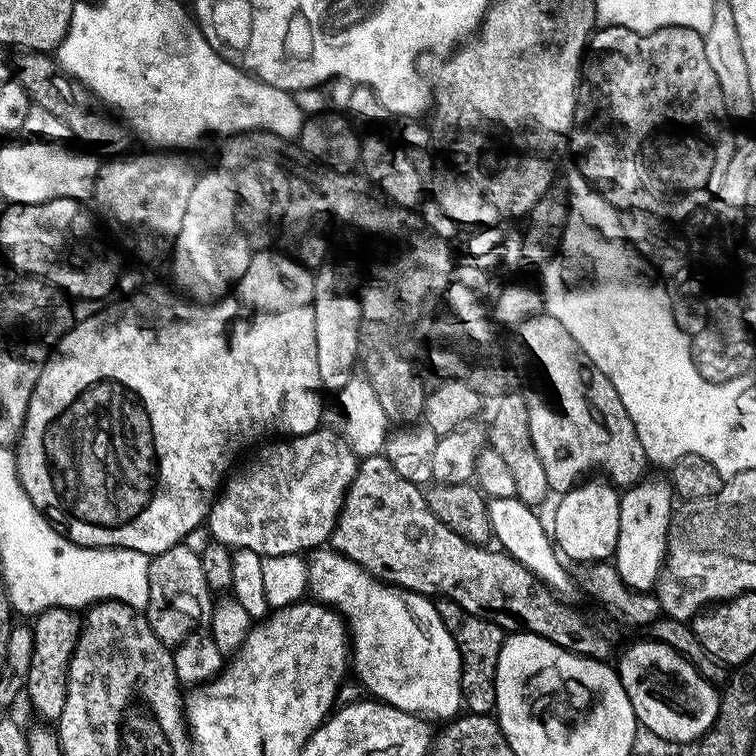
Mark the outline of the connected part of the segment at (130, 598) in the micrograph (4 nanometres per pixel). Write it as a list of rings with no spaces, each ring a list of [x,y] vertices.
[[[27,498],[21,499],[12,512],[12,564],[16,564],[16,600],[12,607],[29,618],[39,616],[47,608],[84,610],[102,600],[117,600],[137,610],[147,609],[149,559],[146,554],[129,548],[78,546],[65,538],[41,509],[34,508]]]

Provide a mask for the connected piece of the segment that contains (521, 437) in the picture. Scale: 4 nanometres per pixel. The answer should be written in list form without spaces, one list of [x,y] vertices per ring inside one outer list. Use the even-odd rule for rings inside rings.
[[[508,390],[495,401],[496,409],[492,412],[492,421],[486,424],[486,440],[498,455],[506,462],[510,474],[514,477],[515,497],[523,504],[537,506],[550,496],[546,482],[546,469],[542,467],[542,458],[538,458],[538,450],[534,450],[534,441],[530,439],[530,410],[526,410],[524,392]]]

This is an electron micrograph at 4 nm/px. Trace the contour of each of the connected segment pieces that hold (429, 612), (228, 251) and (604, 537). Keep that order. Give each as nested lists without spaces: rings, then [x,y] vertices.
[[[320,546],[306,556],[308,566],[308,592],[319,603],[335,608],[346,621],[350,637],[350,664],[359,681],[375,699],[398,710],[419,716],[429,722],[448,722],[461,711],[460,651],[452,631],[442,622],[435,603],[420,592],[411,592],[386,584],[371,576],[331,546]]]
[[[228,170],[197,175],[190,194],[182,230],[170,253],[175,287],[196,302],[215,302],[246,274],[254,255],[236,223],[236,182]]]
[[[604,478],[585,479],[575,488],[563,493],[557,499],[560,501],[556,504],[552,524],[550,520],[550,532],[557,549],[569,561],[577,560],[581,566],[611,561],[616,555],[618,546],[620,498],[621,493]]]

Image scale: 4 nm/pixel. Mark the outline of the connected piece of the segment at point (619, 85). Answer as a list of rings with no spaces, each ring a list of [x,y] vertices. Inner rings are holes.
[[[617,24],[600,26],[593,31],[582,61],[580,87],[576,89],[576,113],[572,119],[570,152],[576,155],[575,167],[580,175],[588,179],[588,183],[606,202],[610,202],[613,208],[646,212],[661,221],[680,219],[683,221],[691,217],[692,213],[708,206],[708,203],[713,203],[716,192],[722,186],[722,174],[726,174],[726,166],[730,166],[730,158],[738,147],[738,140],[732,137],[731,126],[733,127],[728,111],[722,102],[722,86],[718,86],[718,77],[706,59],[706,46],[701,33],[689,28],[659,28],[653,32],[635,32]]]

